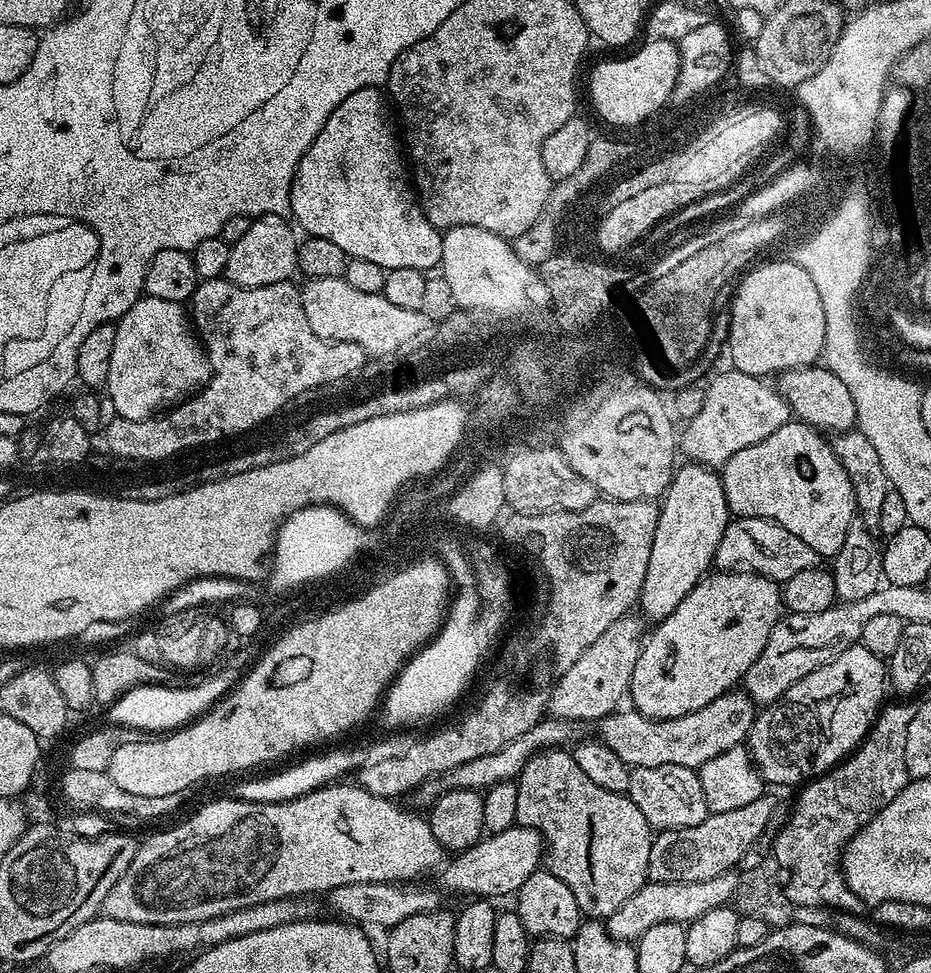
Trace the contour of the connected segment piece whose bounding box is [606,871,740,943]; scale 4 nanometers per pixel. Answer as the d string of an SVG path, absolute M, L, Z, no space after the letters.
M723 872L717 878L706 879L704 882L688 883L654 883L647 882L639 888L633 897L628 898L612 914L607 917L608 932L615 940L633 943L640 939L642 934L661 922L678 921L689 924L707 910L725 907L736 895L739 889L739 877L731 872Z

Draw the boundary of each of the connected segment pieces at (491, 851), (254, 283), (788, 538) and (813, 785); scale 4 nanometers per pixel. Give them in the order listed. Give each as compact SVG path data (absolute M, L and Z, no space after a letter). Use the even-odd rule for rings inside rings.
M514 826L510 830L485 835L466 851L453 855L443 865L444 884L452 892L461 892L464 898L511 897L542 864L544 841L533 828Z
M258 216L252 220L250 230L238 238L238 242L232 244L230 250L230 262L226 262L226 270L223 279L229 280L231 284L237 284L243 288L257 288L258 286L270 286L274 282L283 280L291 281L292 275L297 275L296 250L298 247L298 236L292 233L293 225L282 216Z
M741 516L729 519L722 542L716 547L715 567L720 570L757 572L768 580L783 582L794 578L801 570L817 567L818 557L798 534L790 534L786 526L778 526L766 518Z
M824 775L809 779L797 791L801 792L796 796L792 814L774 838L774 858L789 873L790 884L783 885L784 892L788 900L796 905L803 905L807 900L807 903L829 910L861 907L861 900L844 881L842 857L845 844L836 844L836 848L828 852L828 828L824 828L824 816L820 816L820 784L824 784ZM804 888L808 897L804 896Z

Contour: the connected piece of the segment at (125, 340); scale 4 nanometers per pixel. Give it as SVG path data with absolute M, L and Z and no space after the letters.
M144 294L114 324L114 350L110 350L110 374L106 393L112 399L113 413L131 420L150 420L169 406L197 393L212 376L208 353L193 325L184 304L165 302Z

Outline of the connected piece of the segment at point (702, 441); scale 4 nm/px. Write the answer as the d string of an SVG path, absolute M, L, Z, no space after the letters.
M727 371L706 384L702 408L686 421L684 432L682 428L678 440L679 451L683 455L685 452L691 463L703 464L713 470L723 469L724 464L730 462L734 454L738 454L738 450L746 450L746 446L754 446L754 442L770 438L778 426L789 423L794 416L790 405L773 385L771 388L759 376Z

